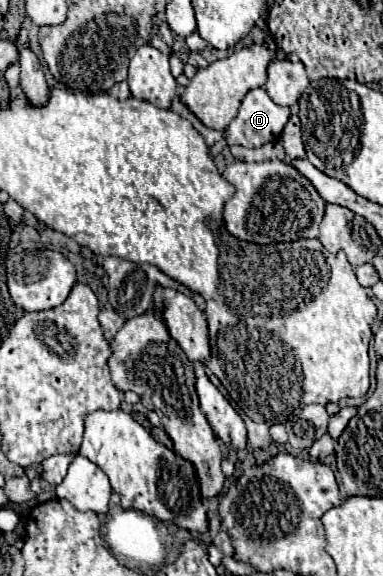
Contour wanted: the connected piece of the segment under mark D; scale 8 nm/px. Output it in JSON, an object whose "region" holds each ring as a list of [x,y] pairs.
{"region":[[[251,89],[241,101],[239,115],[227,127],[227,145],[261,147],[269,141],[277,141],[287,119],[287,107],[273,103],[265,89]]]}

